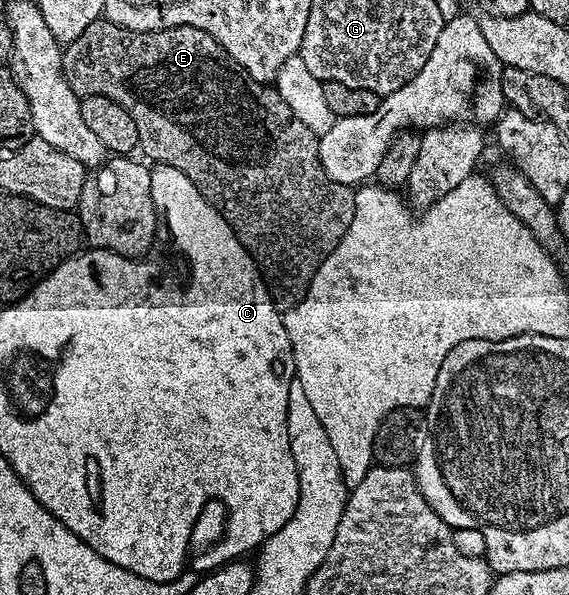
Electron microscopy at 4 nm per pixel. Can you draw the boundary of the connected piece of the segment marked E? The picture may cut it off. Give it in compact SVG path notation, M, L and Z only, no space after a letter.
M100 17L76 40L72 40L62 52L62 75L68 80L72 92L78 95L79 99L88 96L108 96L108 100L116 100L136 120L136 132L138 133L138 145L141 153L146 153L151 158L151 163L160 166L171 166L180 168L196 184L196 188L202 195L210 201L228 220L232 232L236 232L239 246L246 249L249 261L253 262L260 276L266 285L266 291L274 302L274 307L279 312L285 312L300 304L300 300L308 292L310 281L314 279L315 272L320 268L320 264L328 255L340 244L344 232L348 232L348 224L352 224L354 215L354 190L344 184L336 184L328 178L321 166L318 164L318 140L319 135L313 134L298 117L296 111L288 108L288 104L278 95L277 89L273 85L258 82L228 52L224 52L222 45L208 32L200 28L191 26L174 26L171 30L126 30L122 26L117 26L106 21L105 17Z

